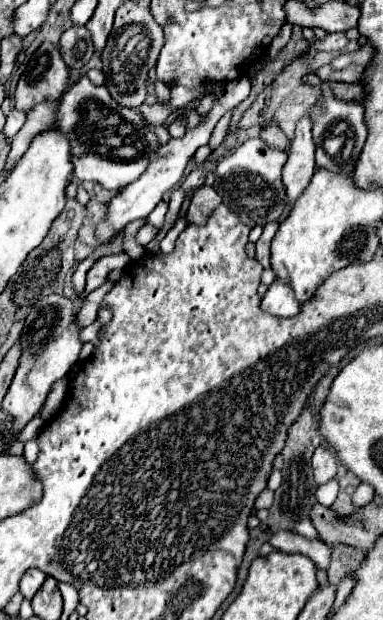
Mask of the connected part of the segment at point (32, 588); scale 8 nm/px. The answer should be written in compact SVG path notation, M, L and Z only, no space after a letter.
M31 568L31 570L27 570L25 574L23 574L23 578L21 578L21 594L23 594L23 598L27 598L27 600L31 600L33 598L33 594L41 588L41 584L45 582L45 574L39 570L39 568Z

